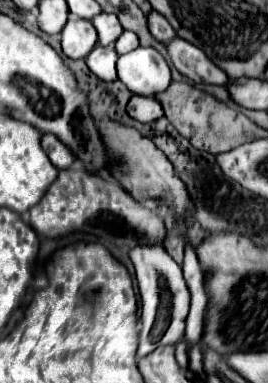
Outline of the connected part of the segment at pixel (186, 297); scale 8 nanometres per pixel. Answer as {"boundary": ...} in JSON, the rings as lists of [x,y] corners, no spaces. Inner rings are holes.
{"boundary":[[[143,244],[143,246],[135,246],[131,252],[131,262],[135,266],[135,276],[137,276],[137,284],[139,284],[139,294],[141,294],[141,338],[139,338],[139,350],[137,356],[145,356],[149,352],[153,352],[159,346],[169,346],[169,344],[177,344],[185,341],[185,320],[189,314],[189,302],[191,302],[191,294],[189,288],[185,284],[181,266],[167,254],[165,246],[161,244]],[[161,280],[165,280],[165,284],[161,284]],[[163,286],[169,290],[171,294],[171,304],[169,304],[169,324],[165,328],[163,334],[151,334],[153,326],[157,322],[157,314],[159,314],[159,304],[161,304],[161,292]]]}

